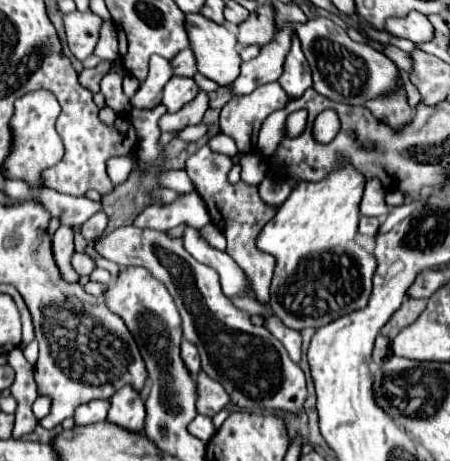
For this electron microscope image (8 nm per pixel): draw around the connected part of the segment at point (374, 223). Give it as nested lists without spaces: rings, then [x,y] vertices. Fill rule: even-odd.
[[[361,217],[361,221],[359,221],[359,233],[375,237],[377,231],[379,231],[379,227],[381,227],[381,223],[383,223],[383,219],[379,219],[379,217]]]

